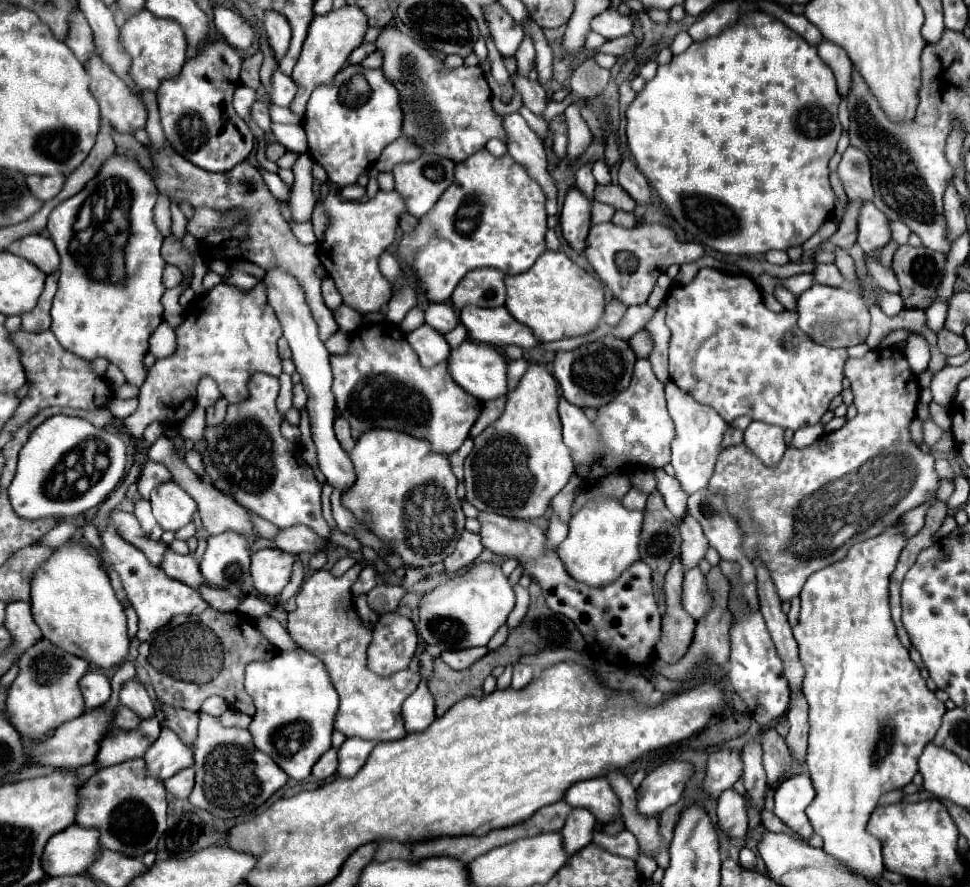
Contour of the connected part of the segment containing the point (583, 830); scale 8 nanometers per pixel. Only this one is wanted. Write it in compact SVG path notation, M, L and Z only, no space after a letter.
M573 808L567 822L565 822L565 826L563 826L563 830L561 830L565 850L569 854L575 854L581 848L585 848L593 838L595 824L597 824L597 820L589 810Z

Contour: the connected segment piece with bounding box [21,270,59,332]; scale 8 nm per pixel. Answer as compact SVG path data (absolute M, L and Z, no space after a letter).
M59 270L49 274L47 276L47 282L45 282L45 290L37 302L37 306L29 312L29 314L23 314L23 328L27 332L43 332L43 330L49 330L51 326L51 300L55 296L55 290L57 290L57 280L59 280Z

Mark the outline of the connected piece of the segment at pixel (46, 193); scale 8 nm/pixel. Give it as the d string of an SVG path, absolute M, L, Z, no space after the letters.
M31 174L27 176L27 186L29 190L33 190L33 194L37 198L41 198L43 202L55 198L65 182L65 174L53 174L53 176L39 176L39 174Z

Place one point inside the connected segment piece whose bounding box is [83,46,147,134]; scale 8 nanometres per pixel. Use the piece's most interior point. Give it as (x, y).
(119, 105)

